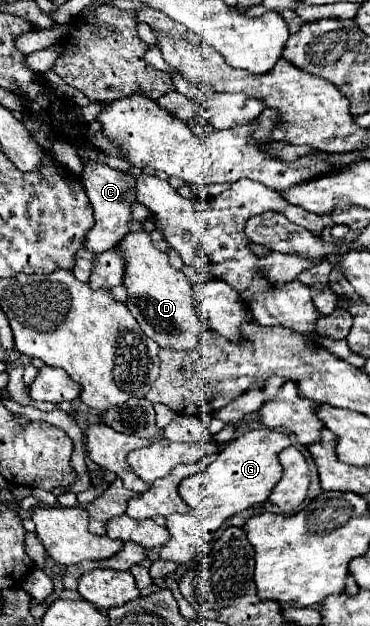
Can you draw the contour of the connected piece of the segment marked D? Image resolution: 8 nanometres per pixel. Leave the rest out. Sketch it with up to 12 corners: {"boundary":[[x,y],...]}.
{"boundary":[[146,232],[116,246],[126,306],[160,346],[206,330],[192,284]]}

